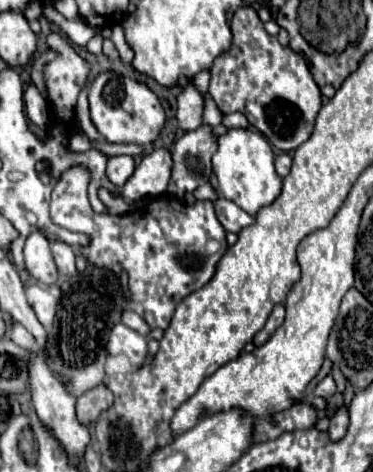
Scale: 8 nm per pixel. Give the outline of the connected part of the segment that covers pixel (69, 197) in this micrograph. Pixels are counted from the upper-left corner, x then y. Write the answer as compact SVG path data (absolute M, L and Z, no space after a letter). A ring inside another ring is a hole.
M71 167L69 171L65 171L51 195L51 221L63 229L91 235L91 243L83 247L83 255L87 263L97 267L107 267L115 273L121 273L125 269L129 275L129 287L141 285L141 293L133 295L131 301L123 301L123 305L139 313L149 323L151 329L155 327L167 329L175 307L181 303L185 295L189 295L189 287L193 293L201 289L205 283L209 283L209 279L215 273L217 261L227 249L225 229L215 217L213 201L195 201L193 205L187 205L185 201L173 195L167 195L167 199L159 197L151 201L151 205L147 205L147 213L135 211L125 215L107 215L107 213L99 215L89 205L87 185L89 185L87 169ZM209 239L217 239L221 243L221 249L207 257L205 243ZM187 249L191 251L191 259L187 255ZM145 265L159 275L159 283L155 287L165 291L167 297L155 297L155 293L151 293L147 283L139 283L139 281L151 281L151 273L147 273L145 277L141 275Z

